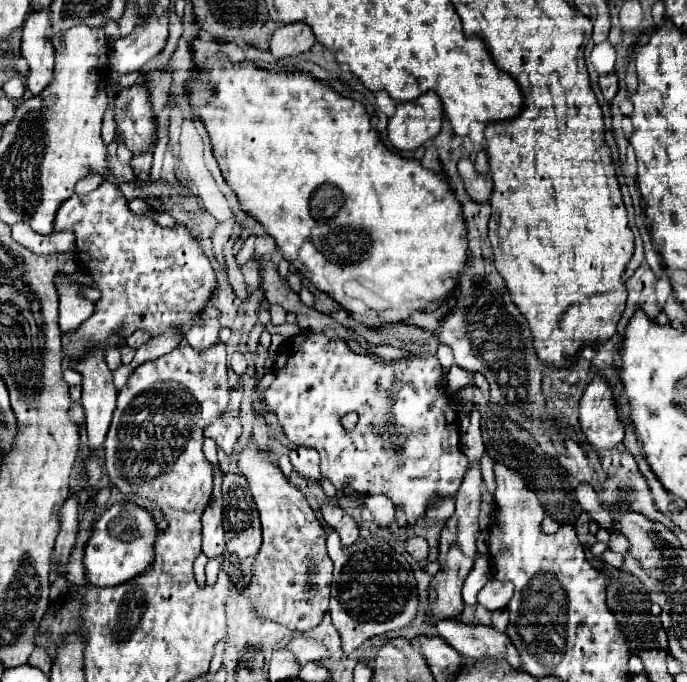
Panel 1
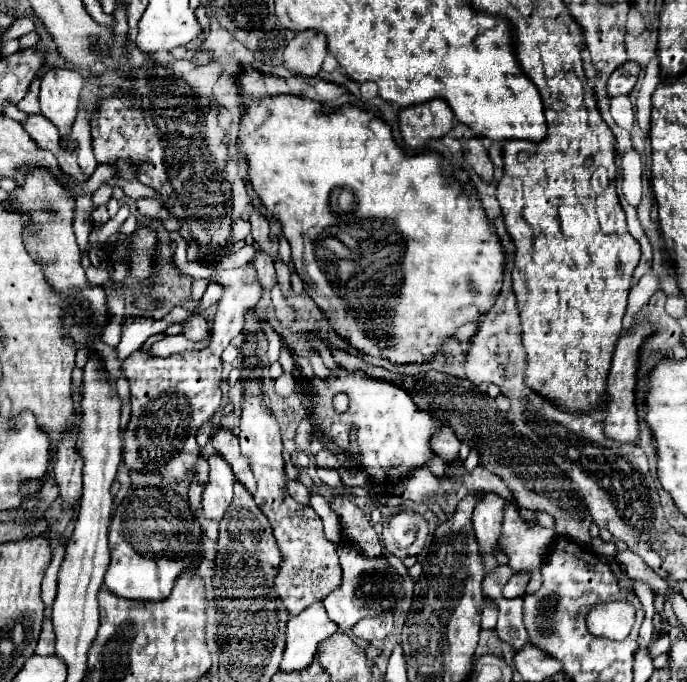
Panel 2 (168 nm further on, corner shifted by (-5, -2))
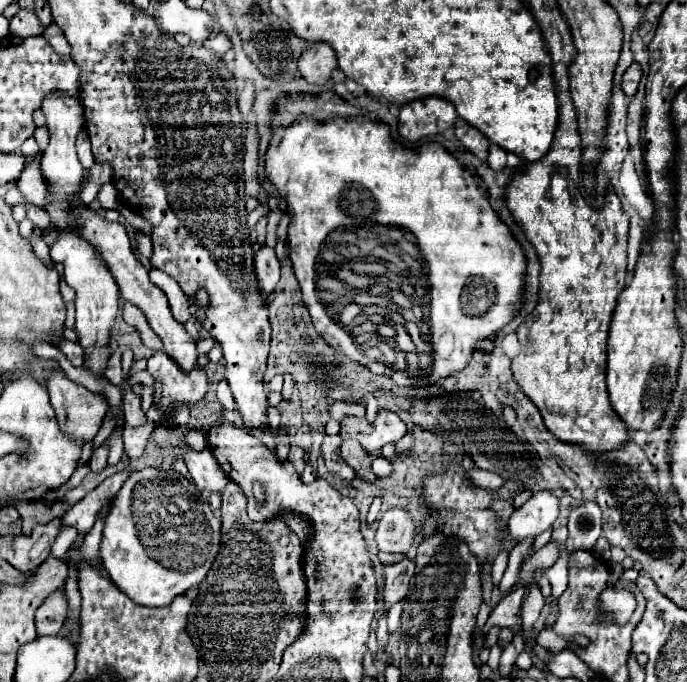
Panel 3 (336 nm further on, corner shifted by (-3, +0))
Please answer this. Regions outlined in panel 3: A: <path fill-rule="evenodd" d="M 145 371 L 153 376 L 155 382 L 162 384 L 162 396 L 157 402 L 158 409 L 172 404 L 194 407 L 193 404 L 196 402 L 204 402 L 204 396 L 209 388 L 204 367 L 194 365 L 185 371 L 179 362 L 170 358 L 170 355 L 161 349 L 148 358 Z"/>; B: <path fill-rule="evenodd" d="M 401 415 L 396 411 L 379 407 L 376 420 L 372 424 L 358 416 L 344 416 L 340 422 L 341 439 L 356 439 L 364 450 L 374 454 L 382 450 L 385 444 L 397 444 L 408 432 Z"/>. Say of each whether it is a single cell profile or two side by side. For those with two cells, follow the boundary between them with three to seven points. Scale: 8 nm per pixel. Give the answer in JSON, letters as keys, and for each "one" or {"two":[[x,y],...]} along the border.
{"A":"one","B":"one"}

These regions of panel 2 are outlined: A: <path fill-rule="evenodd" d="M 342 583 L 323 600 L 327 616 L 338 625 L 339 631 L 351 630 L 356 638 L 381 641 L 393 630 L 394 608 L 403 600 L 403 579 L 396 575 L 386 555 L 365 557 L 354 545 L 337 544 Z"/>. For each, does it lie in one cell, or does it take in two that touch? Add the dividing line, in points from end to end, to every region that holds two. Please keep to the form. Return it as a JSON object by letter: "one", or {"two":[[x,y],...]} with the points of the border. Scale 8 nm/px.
{"A":{"two":[[392,610],[389,609],[377,615],[366,616],[360,619],[351,629]]}}

